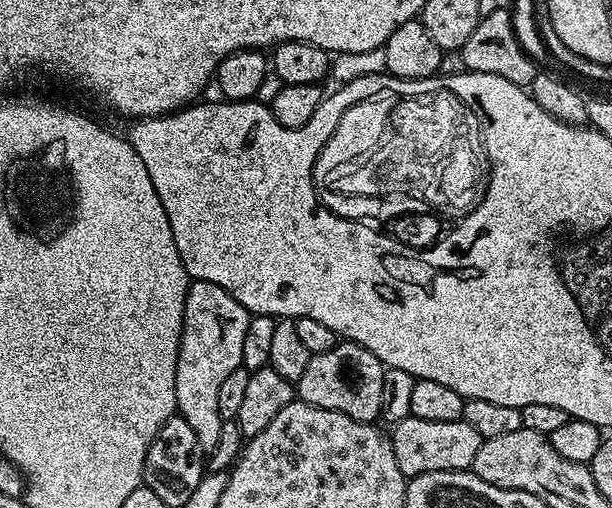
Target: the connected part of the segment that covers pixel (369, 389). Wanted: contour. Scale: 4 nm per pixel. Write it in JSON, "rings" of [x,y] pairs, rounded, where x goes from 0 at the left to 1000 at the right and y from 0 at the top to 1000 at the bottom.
{"rings":[[[552,673],[534,697],[507,701],[495,744],[482,750],[484,785],[528,807],[547,807],[567,815],[595,835],[608,835],[623,817],[626,791],[626,736],[631,722],[606,689],[585,677]]]}

